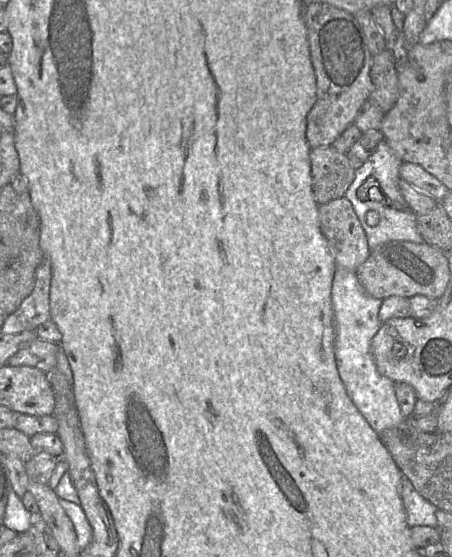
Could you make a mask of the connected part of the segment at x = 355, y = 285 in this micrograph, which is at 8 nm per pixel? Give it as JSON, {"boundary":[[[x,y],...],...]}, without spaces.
{"boundary":[[[336,268],[332,283],[332,306],[335,326],[334,351],[338,372],[349,397],[380,438],[385,430],[402,424],[406,419],[401,413],[396,398],[395,383],[378,372],[371,352],[371,341],[382,325],[379,319],[381,304],[381,299],[374,298],[365,292],[355,272]]]}

